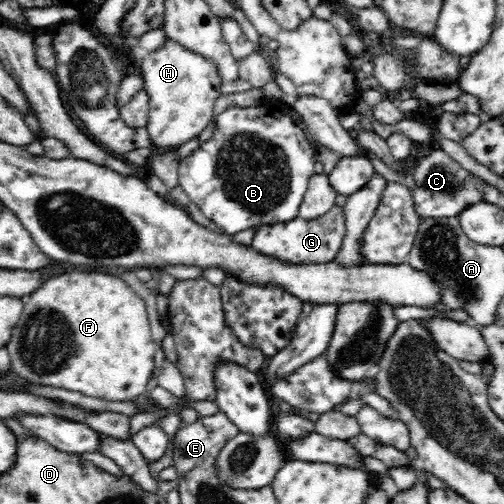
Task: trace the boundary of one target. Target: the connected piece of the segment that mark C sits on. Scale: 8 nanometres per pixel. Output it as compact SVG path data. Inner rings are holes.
M435 146L432 152L422 157L415 166L412 174L415 179L415 187L411 189L416 213L422 220L435 217L458 217L464 208L483 200L483 192L475 185L475 176L452 159L439 146Z

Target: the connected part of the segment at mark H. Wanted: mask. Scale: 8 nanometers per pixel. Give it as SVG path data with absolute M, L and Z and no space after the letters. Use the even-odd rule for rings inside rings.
M167 38L167 40L164 40L164 46L160 46L154 52L148 53L136 63L135 68L141 73L143 78L142 88L149 96L149 111L145 127L153 149L177 149L182 144L190 142L192 138L199 136L202 130L208 126L208 122L212 120L214 102L222 94L219 90L223 82L216 65L201 54L196 54L171 38Z

